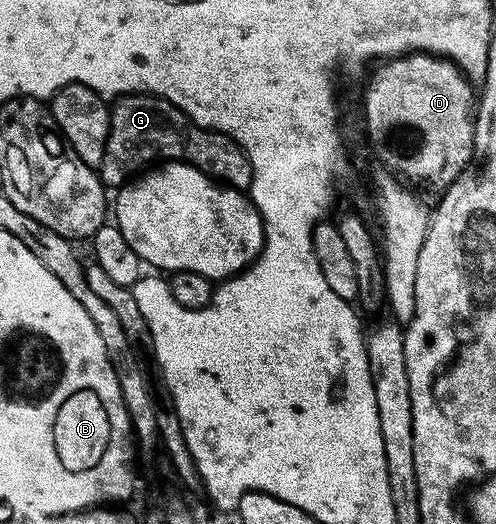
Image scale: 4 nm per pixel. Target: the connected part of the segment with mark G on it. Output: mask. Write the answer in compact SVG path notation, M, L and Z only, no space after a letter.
M121 94L117 98L110 109L111 129L108 132L106 152L98 170L104 187L110 187L112 191L119 190L138 171L136 169L144 159L150 161L163 154L166 159L184 160L237 190L246 191L251 188L252 164L249 163L247 153L231 137L191 124L176 105L156 94Z

